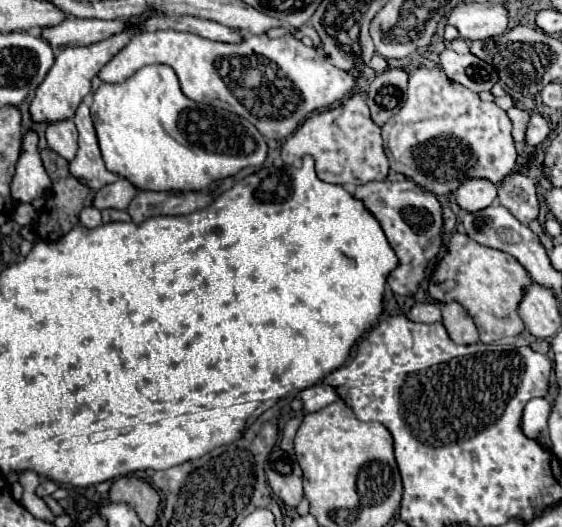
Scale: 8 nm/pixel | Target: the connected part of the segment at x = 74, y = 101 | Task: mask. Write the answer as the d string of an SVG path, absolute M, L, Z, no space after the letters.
M123 31L111 39L99 41L95 45L89 47L67 47L65 51L61 51L55 59L55 65L51 67L51 71L47 73L45 81L37 87L37 93L29 105L29 113L31 113L31 121L33 123L57 123L57 121L65 121L65 119L73 119L77 105L83 101L83 97L91 91L91 81L93 77L101 71L101 67L105 63L109 63L109 59L113 59L115 53L119 53L131 39L133 31Z

